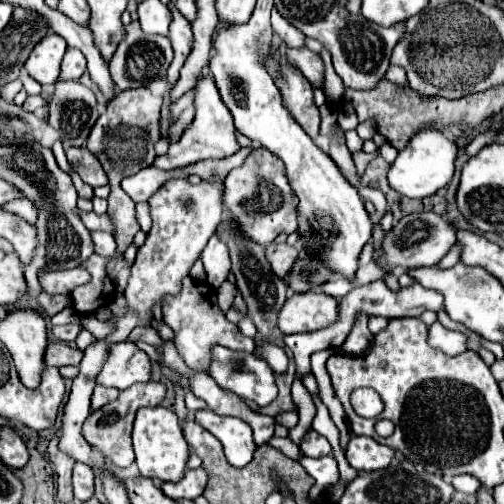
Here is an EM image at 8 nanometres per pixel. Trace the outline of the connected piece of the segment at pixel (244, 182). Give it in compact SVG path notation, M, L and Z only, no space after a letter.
M263 146L255 148L245 158L243 166L233 168L225 178L223 208L231 214L231 220L239 226L243 236L259 246L271 244L281 232L291 234L297 230L297 204L283 162Z

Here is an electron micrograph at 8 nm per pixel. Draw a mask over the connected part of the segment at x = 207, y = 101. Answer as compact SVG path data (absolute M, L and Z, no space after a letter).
M209 74L197 76L193 94L195 94L195 118L193 118L191 126L183 132L183 140L179 140L177 144L171 144L169 154L155 158L153 166L157 166L159 170L173 170L173 168L187 166L187 164L193 164L193 162L199 162L205 158L225 158L225 156L235 154L241 148L235 140L235 126L233 126L231 112L221 102L217 86Z

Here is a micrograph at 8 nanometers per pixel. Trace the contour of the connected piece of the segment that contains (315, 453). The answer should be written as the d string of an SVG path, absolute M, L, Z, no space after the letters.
M309 430L301 442L301 452L311 458L327 456L327 454L331 454L331 444L327 442L325 436L319 436L315 430Z

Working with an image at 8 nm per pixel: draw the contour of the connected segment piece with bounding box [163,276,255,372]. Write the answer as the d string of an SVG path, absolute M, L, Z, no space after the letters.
M185 278L183 280L183 290L177 296L165 298L163 300L163 320L167 326L173 328L175 332L175 346L179 346L179 354L183 354L187 366L197 372L205 372L207 366L211 364L211 354L215 346L225 346L231 350L241 350L241 352L253 352L255 342L253 338L243 336L235 324L231 324L225 314L217 306L217 294L215 290L199 280Z

